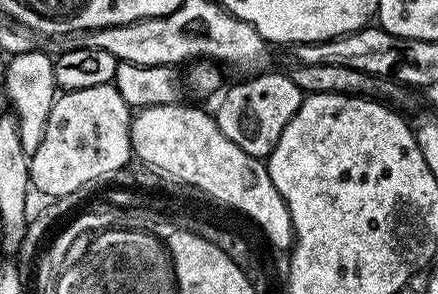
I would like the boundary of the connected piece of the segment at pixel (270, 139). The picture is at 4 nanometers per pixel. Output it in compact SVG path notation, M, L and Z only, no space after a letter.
M278 70L263 72L240 81L240 84L233 85L231 89L228 87L222 93L223 101L219 109L213 112L215 121L221 134L225 134L233 146L241 146L241 150L250 156L266 158L277 146L293 114L297 114L305 93L297 86L297 82L291 80L290 75L283 73L282 76Z

